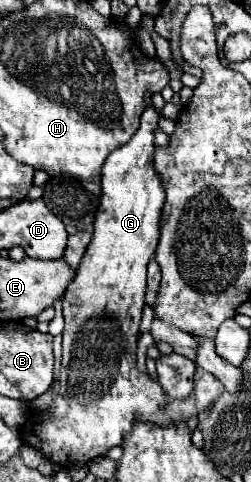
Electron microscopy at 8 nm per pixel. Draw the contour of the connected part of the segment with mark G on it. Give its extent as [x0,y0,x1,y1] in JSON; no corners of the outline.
[21,107,223,466]

